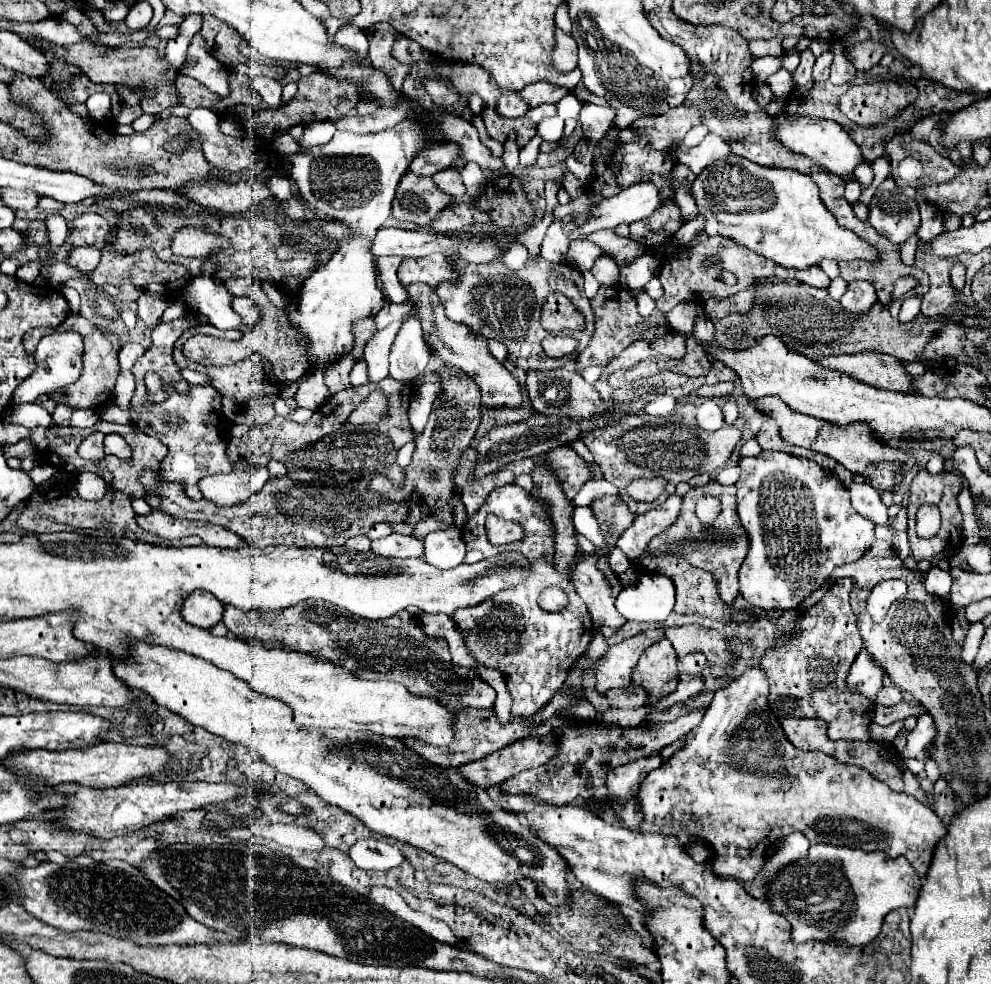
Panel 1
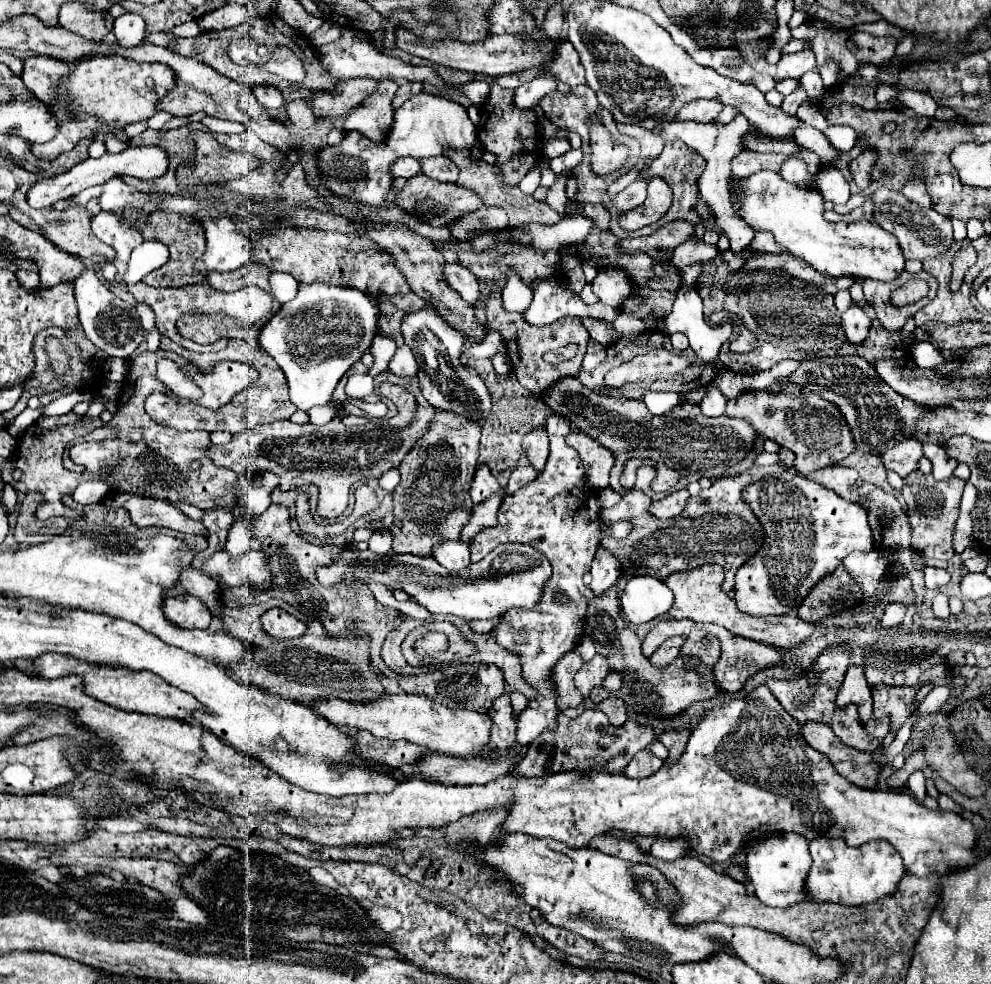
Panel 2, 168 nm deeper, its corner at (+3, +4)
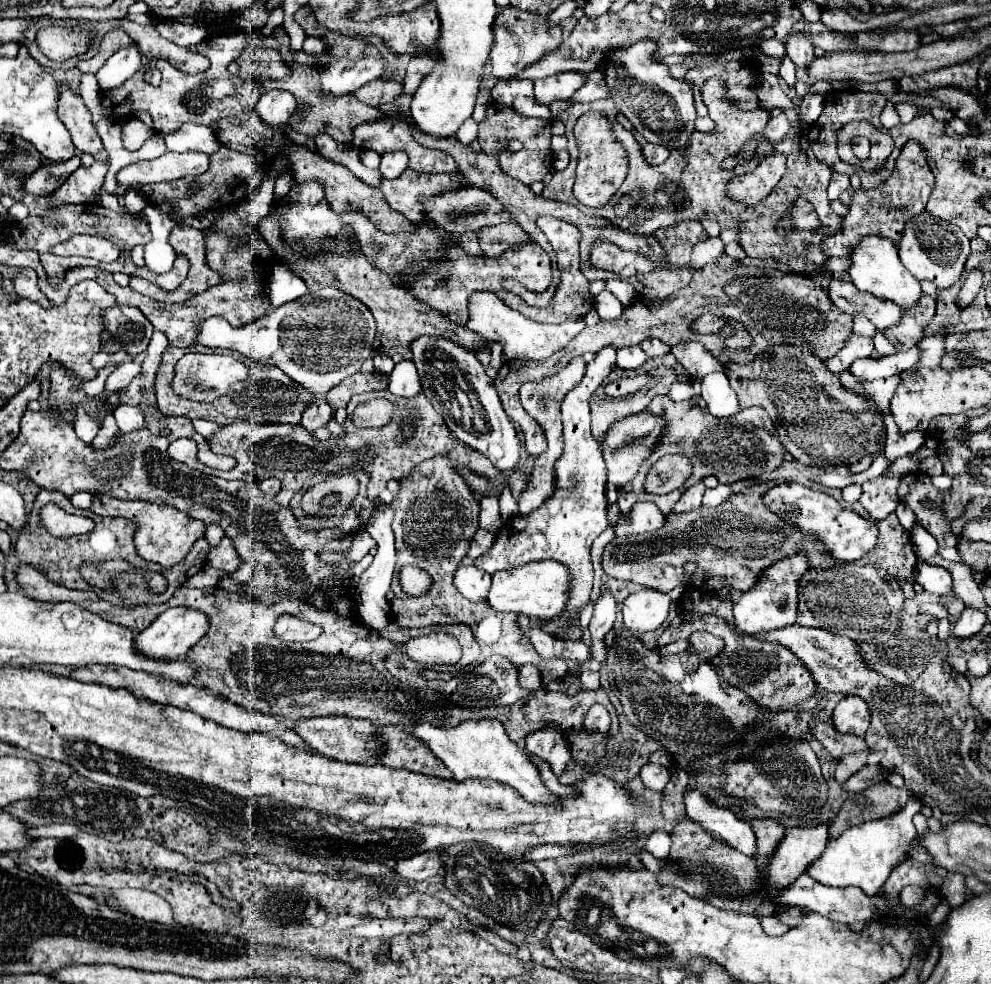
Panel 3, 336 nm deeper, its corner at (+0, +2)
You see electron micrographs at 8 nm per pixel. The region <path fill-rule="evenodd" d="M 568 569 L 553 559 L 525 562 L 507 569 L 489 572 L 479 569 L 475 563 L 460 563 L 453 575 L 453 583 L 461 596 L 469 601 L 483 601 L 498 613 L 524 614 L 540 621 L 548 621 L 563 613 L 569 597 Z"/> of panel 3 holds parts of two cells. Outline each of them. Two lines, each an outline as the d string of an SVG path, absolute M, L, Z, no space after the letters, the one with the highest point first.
M553 559L525 562L491 572L491 585L483 603L498 613L524 614L548 621L563 613L569 597L570 581L568 569Z
M460 563L454 571L453 583L458 593L467 600L484 601L491 585L491 572L479 569L475 563Z

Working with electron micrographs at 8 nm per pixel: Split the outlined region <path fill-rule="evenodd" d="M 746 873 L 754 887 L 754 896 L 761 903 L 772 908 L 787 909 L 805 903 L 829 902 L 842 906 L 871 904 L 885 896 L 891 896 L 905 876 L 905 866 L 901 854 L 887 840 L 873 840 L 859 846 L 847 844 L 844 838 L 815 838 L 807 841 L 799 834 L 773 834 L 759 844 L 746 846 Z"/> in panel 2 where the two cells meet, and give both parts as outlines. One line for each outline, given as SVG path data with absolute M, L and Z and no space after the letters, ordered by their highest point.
M773 834L759 844L746 846L746 873L754 887L754 896L761 903L772 908L787 909L805 903L812 903L806 880L812 866L812 859L807 839L799 834Z
M815 838L808 841L812 866L806 880L806 888L813 902L829 902L842 906L871 904L885 896L891 896L905 876L901 854L887 840L873 840L859 846L847 844L844 838Z

